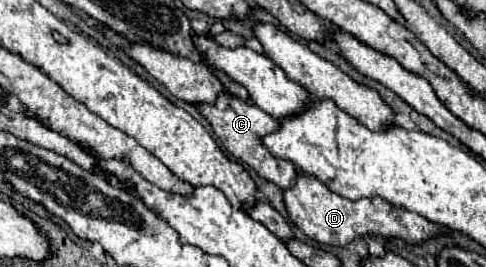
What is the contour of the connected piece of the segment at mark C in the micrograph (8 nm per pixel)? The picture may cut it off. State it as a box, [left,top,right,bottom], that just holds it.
[194,92,298,188]

